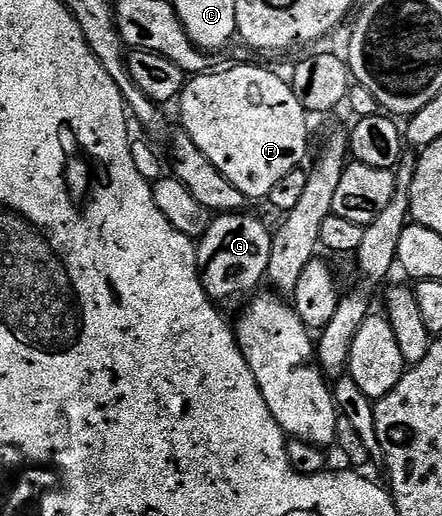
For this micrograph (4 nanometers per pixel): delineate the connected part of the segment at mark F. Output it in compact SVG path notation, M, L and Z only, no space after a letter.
M228 67L225 71L209 70L203 75L193 75L185 82L178 100L182 130L191 137L194 145L250 201L267 200L270 189L290 169L301 166L308 155L309 112L298 101L287 78L279 79L264 67Z

